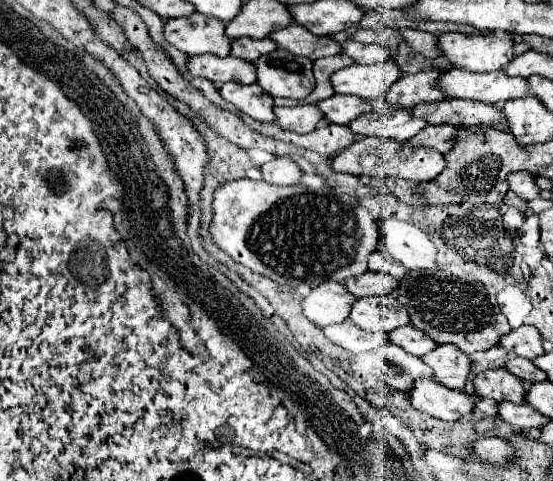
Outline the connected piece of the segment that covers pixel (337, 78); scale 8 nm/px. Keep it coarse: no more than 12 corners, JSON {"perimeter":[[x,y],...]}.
{"perimeter":[[394,60],[332,74],[338,94],[378,98],[400,78]]}

